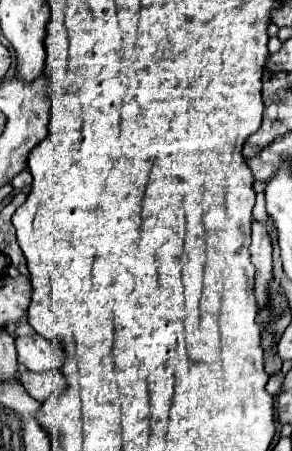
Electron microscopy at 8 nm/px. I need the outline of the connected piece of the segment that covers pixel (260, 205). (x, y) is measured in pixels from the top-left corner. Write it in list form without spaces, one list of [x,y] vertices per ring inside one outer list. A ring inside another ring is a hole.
[[[257,193],[255,205],[253,207],[252,215],[254,219],[265,223],[269,236],[272,234],[272,224],[268,221],[268,213],[266,211],[266,203],[264,193]]]

